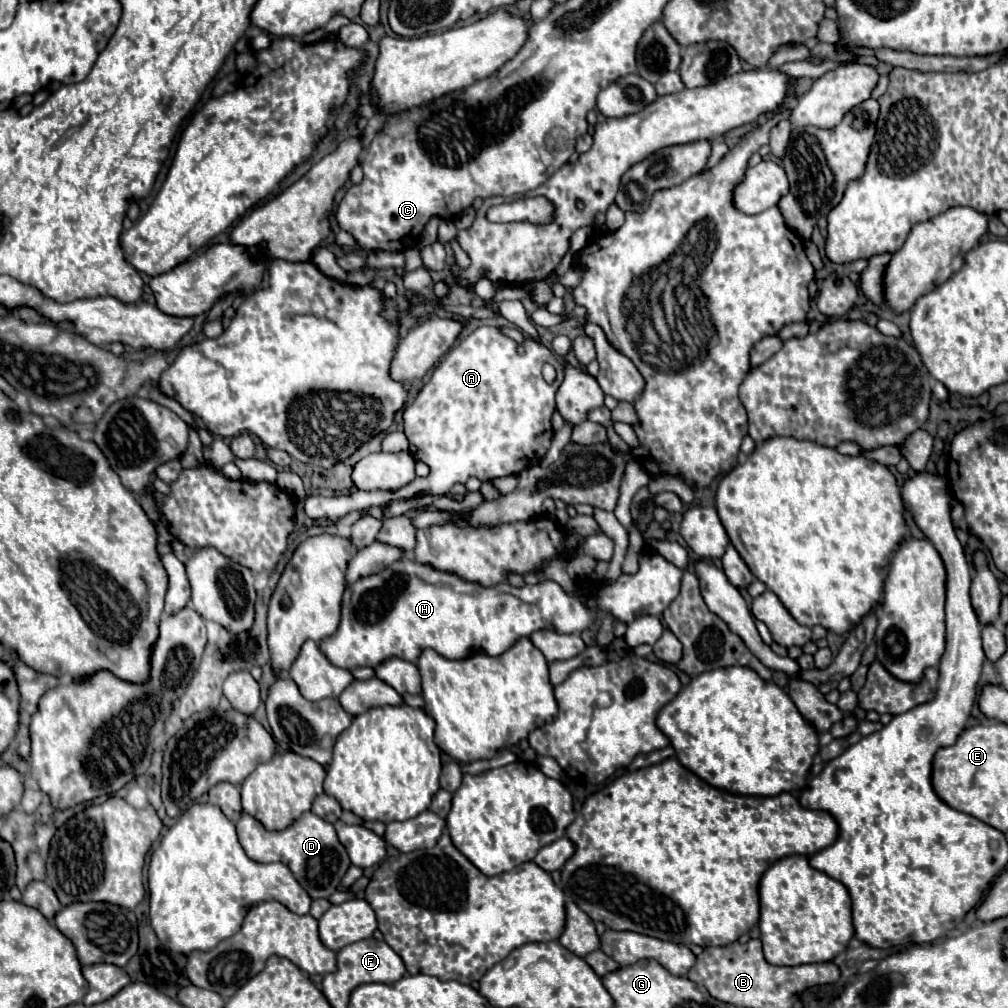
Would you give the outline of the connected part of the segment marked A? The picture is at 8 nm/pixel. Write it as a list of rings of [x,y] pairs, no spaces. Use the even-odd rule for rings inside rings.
[[[482,326],[474,330],[468,338],[456,344],[436,366],[430,382],[418,392],[414,402],[410,402],[404,410],[404,434],[410,442],[410,452],[414,458],[426,462],[430,466],[430,476],[416,478],[408,486],[398,492],[354,492],[352,496],[310,496],[304,504],[304,510],[310,518],[328,518],[336,522],[352,510],[368,508],[376,504],[386,504],[390,500],[404,500],[414,496],[418,490],[426,490],[432,494],[446,494],[456,482],[466,482],[470,476],[478,480],[496,480],[510,474],[520,474],[524,468],[534,466],[542,460],[552,442],[552,424],[550,418],[556,410],[556,390],[564,380],[564,362],[554,356],[544,344],[534,342],[532,338],[524,338],[524,350],[518,350],[518,344],[506,336],[502,336],[494,326]],[[550,362],[558,378],[550,386],[542,378],[542,366]]]

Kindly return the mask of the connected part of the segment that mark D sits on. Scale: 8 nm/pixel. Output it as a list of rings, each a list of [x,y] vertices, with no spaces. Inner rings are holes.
[[[304,812],[292,826],[280,832],[270,832],[252,816],[242,814],[242,818],[236,822],[236,830],[238,830],[240,844],[250,860],[286,864],[292,870],[294,878],[302,884],[302,888],[314,900],[330,898],[338,890],[346,870],[350,868],[348,852],[340,844],[334,826],[318,818],[314,812]]]

